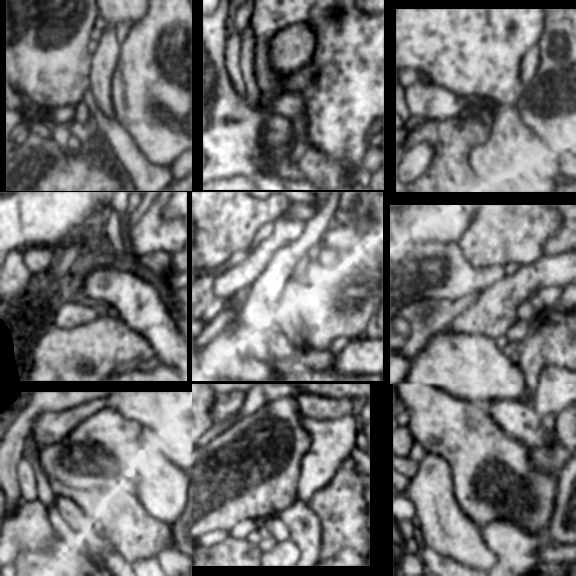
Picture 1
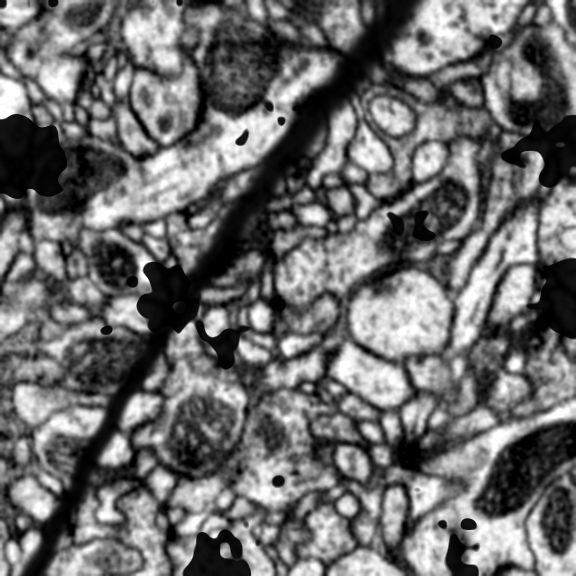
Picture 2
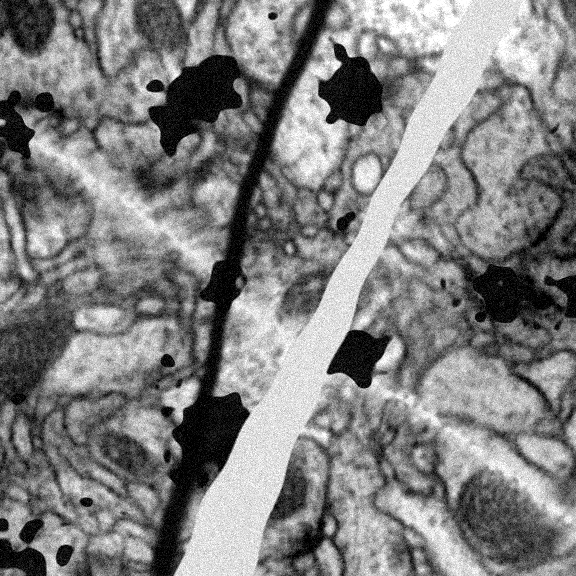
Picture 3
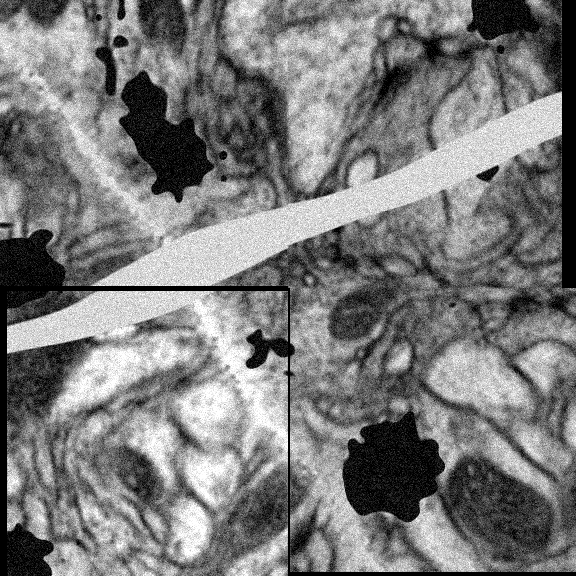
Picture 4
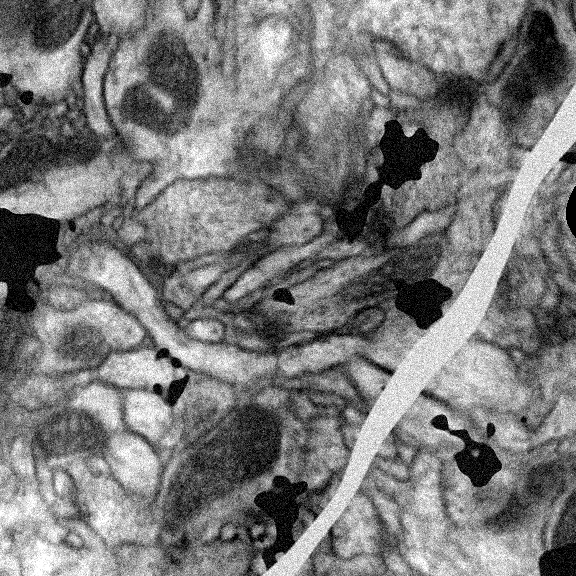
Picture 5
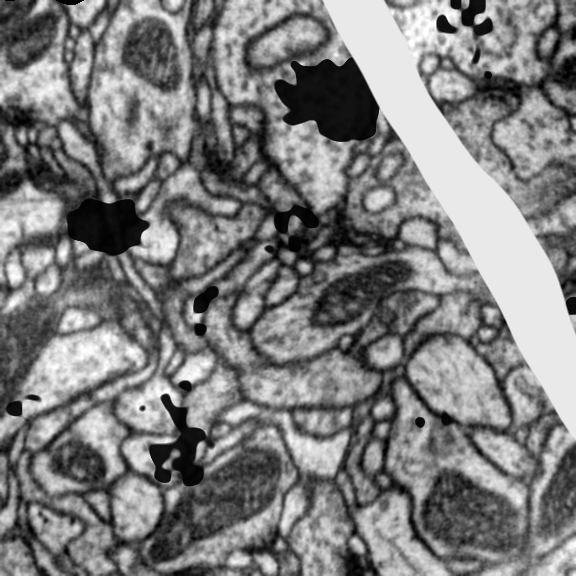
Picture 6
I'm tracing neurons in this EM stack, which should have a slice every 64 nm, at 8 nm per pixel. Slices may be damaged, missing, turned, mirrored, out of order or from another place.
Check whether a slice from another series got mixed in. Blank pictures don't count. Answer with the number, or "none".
none

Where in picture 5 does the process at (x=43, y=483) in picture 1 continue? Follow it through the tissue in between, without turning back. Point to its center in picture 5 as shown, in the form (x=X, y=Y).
(x=45, y=478)

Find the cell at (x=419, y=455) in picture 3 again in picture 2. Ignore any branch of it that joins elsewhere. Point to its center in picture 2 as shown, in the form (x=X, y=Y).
(x=351, y=459)

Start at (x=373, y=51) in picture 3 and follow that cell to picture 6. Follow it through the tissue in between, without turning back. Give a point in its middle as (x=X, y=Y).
(x=432, y=63)

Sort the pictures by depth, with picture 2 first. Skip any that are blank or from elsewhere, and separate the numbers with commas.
2, 5, 1, 6, 4, 3

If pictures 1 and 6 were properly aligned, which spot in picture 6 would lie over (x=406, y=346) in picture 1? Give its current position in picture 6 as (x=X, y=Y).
(x=397, y=331)

